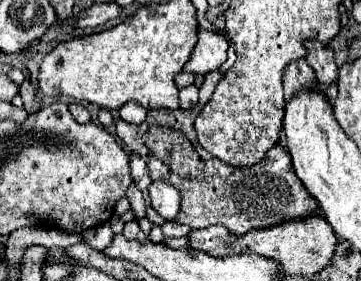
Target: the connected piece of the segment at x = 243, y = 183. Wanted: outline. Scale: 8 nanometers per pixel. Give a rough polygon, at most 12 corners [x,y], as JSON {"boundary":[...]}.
{"boundary":[[223,73],[191,111],[117,121],[153,181],[181,193],[175,217],[233,235],[319,213],[289,153],[231,167],[193,121]]}

